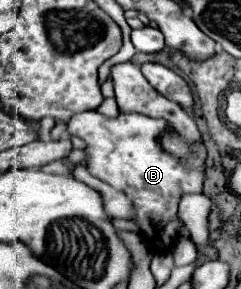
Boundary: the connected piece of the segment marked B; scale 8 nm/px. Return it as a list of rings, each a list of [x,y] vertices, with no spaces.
[[[98,110],[80,112],[70,118],[68,134],[78,136],[86,142],[84,168],[124,192],[134,204],[132,222],[140,228],[142,236],[154,250],[168,250],[180,236],[184,222],[178,216],[178,204],[184,194],[202,192],[206,148],[202,142],[190,144],[190,156],[176,158],[172,152],[162,148],[162,138],[176,134],[168,122],[160,118],[148,118],[144,114],[118,112],[116,118],[108,118]]]

